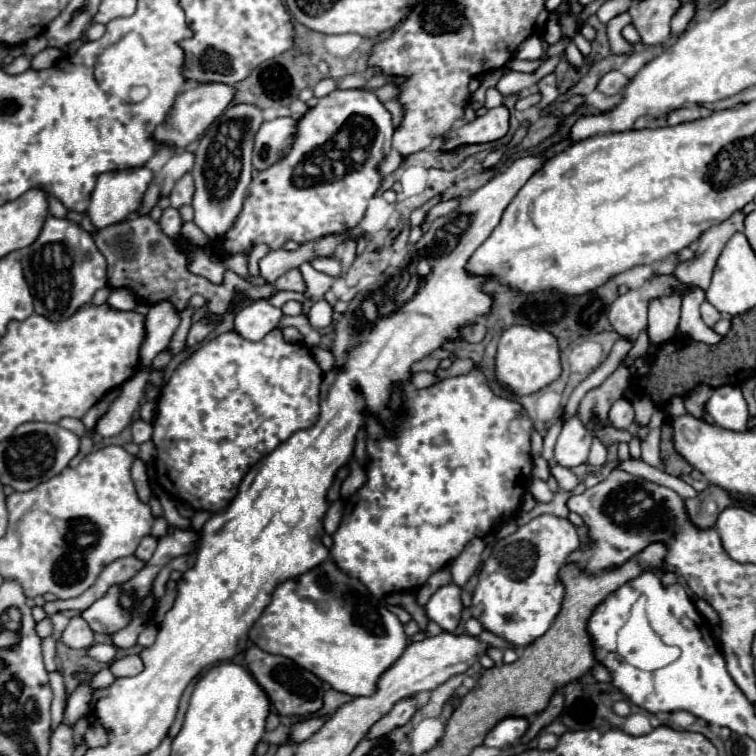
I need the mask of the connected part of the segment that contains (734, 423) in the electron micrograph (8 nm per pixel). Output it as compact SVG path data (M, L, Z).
M725 385L715 389L713 397L707 401L707 411L715 419L719 427L731 429L731 431L745 431L749 413L747 403L739 387Z

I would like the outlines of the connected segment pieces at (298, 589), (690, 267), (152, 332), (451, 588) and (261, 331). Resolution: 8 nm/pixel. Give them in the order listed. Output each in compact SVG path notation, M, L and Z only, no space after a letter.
M327 559L311 571L281 583L273 591L273 601L253 623L249 639L263 651L293 659L297 665L327 681L335 691L347 693L351 697L373 695L381 673L397 661L409 643L401 621L385 605L379 605L367 587L359 579L347 575L333 559Z
M737 211L733 213L727 221L713 225L711 229L707 229L697 243L695 255L693 259L681 263L675 271L673 277L685 285L687 289L707 289L713 269L715 269L715 261L721 255L725 243L733 237L733 233L737 231L745 231L745 213Z
M157 303L157 307L151 307L149 317L155 317L155 321L149 323L149 349L139 349L143 367L149 367L151 361L167 349L171 335L179 325L179 315L169 303Z
M455 583L439 587L431 595L431 599L423 605L427 617L437 625L441 625L445 631L455 631L463 611L463 603L459 595L461 595L461 589Z
M267 299L257 303L247 303L235 315L235 331L247 341L261 341L267 333L277 329L283 311L273 307Z

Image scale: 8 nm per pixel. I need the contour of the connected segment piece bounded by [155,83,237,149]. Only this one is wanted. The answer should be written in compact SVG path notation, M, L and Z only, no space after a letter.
M199 83L195 87L185 89L175 99L173 111L169 113L167 121L157 127L155 141L157 143L163 143L163 145L171 143L171 145L175 145L175 149L187 147L191 141L199 139L209 129L209 125L225 113L225 109L229 105L233 105L235 95L237 95L237 89L233 85L227 85L227 83Z

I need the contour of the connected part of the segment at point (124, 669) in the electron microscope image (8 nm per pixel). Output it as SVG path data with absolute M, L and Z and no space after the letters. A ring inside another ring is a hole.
M129 655L123 659L115 659L111 663L111 671L115 677L131 677L131 675L139 675L145 669L143 661L139 655Z

